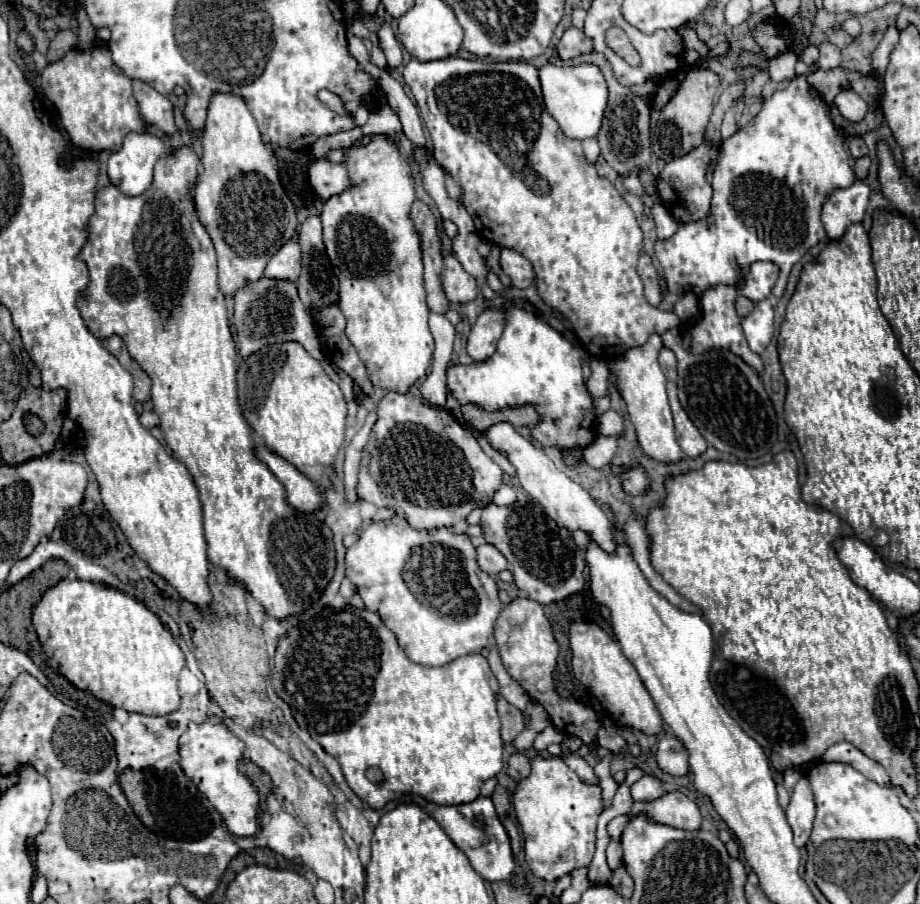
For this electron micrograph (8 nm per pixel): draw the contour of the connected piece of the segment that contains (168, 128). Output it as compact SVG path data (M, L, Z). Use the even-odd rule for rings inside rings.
M133 80L133 88L138 88L135 100L139 102L145 122L157 128L161 134L173 138L177 134L177 126L173 118L173 102L143 80Z

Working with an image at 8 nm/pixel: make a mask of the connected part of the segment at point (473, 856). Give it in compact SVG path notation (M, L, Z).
M479 796L477 800L473 800L469 804L439 806L435 812L431 812L431 816L441 824L441 828L453 840L453 844L469 858L471 866L475 868L475 872L481 878L485 878L489 882L511 878L511 874L515 872L517 866L515 866L515 858L513 858L513 852L509 846L509 836L495 814L491 798Z

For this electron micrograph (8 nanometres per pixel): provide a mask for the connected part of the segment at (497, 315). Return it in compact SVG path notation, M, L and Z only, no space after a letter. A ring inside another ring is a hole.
M505 308L483 310L477 322L473 324L469 340L467 340L469 356L479 362L487 360L495 352L497 342L503 334L503 328L505 328Z

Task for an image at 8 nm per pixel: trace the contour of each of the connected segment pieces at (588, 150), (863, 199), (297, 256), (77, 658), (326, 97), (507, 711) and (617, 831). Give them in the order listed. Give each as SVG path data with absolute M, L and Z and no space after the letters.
M587 138L581 144L583 144L583 152L589 158L589 162L597 162L597 158L599 158L599 144L597 144L597 140L595 138Z
M855 180L847 190L835 190L827 198L821 220L831 240L841 238L849 224L863 220L869 196L871 196L869 184L865 184L863 180Z
M289 240L267 264L265 276L267 278L281 278L281 280L297 280L301 272L301 248L297 240Z
M61 580L33 608L33 626L51 666L77 688L145 716L167 716L179 708L177 680L185 654L161 620L133 596L93 582Z
M319 90L319 92L317 92L317 98L319 98L319 102L321 102L323 106L327 106L329 110L333 110L333 112L337 112L337 114L347 114L345 102L343 102L343 98L341 98L339 94L329 92L329 90Z
M503 696L497 698L497 712L501 716L501 738L505 744L509 744L511 740L517 738L517 734L523 732L525 728L525 718L523 712L519 708L515 708L513 704L509 704Z
M617 816L617 818L613 818L613 820L609 822L607 830L609 830L611 840L619 840L619 836L621 836L623 828L627 826L627 822L629 822L629 818L627 818L627 816Z

